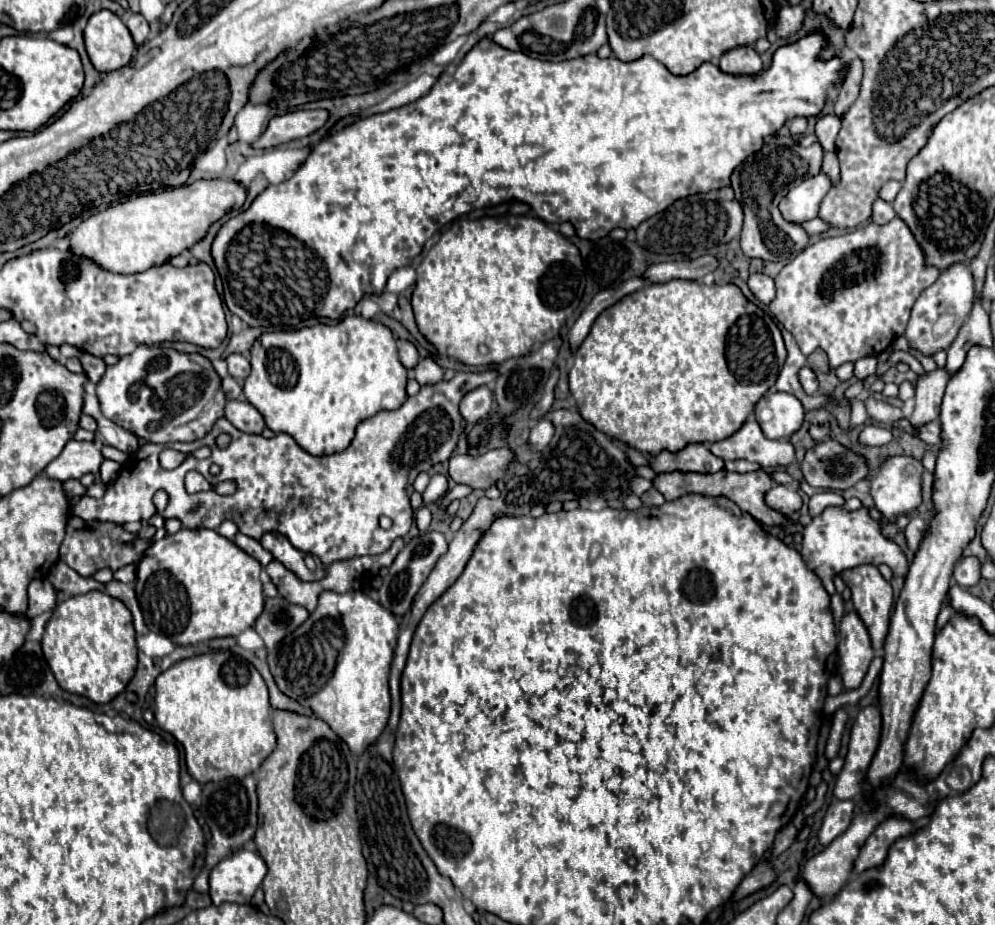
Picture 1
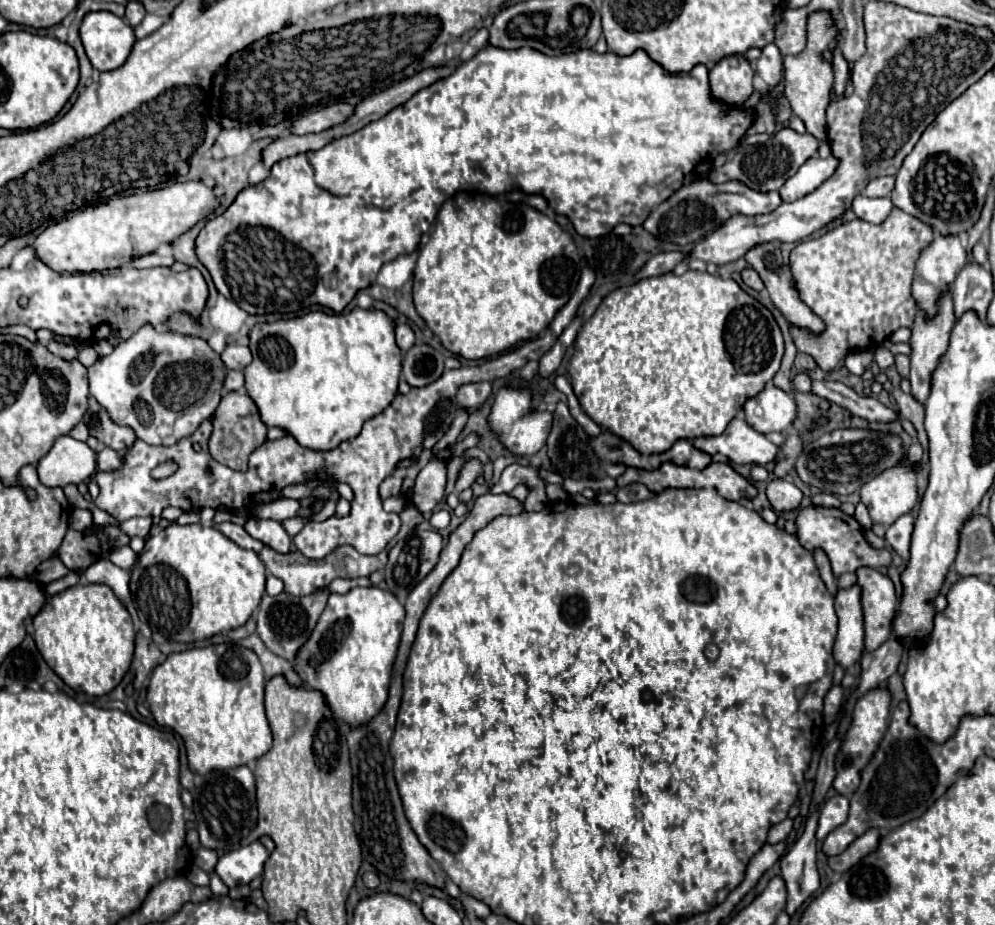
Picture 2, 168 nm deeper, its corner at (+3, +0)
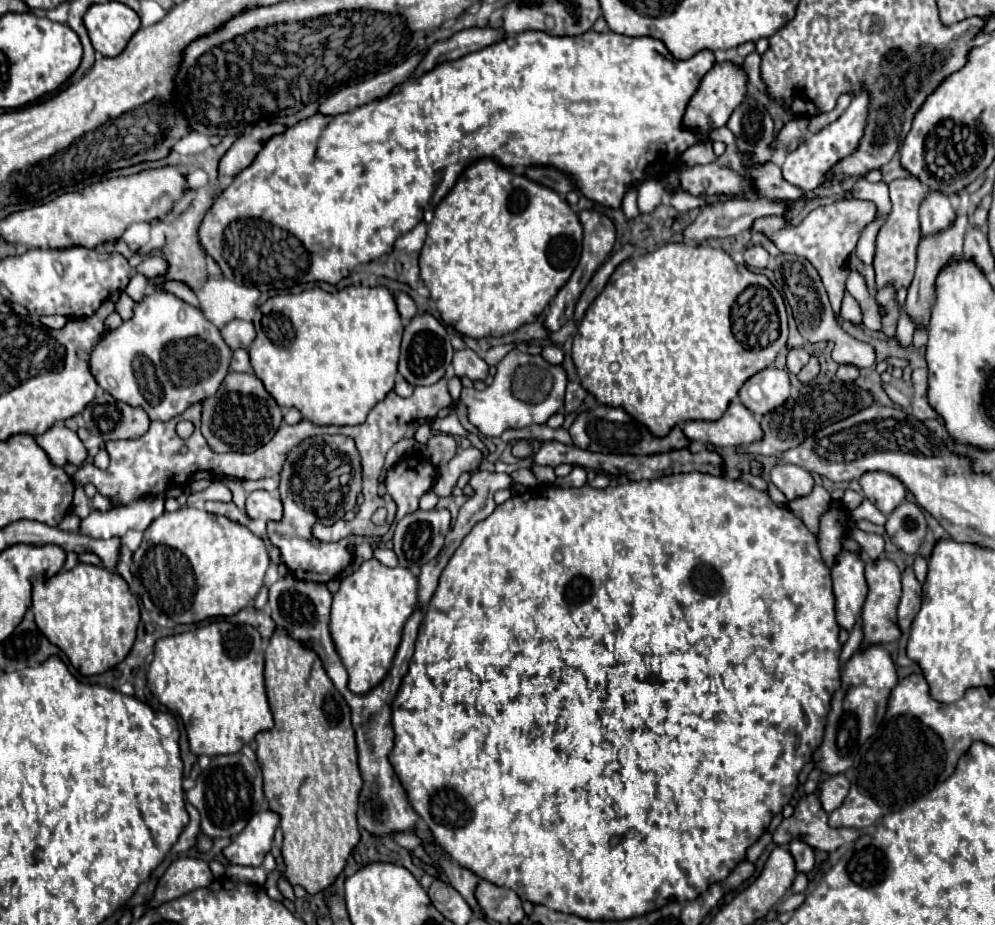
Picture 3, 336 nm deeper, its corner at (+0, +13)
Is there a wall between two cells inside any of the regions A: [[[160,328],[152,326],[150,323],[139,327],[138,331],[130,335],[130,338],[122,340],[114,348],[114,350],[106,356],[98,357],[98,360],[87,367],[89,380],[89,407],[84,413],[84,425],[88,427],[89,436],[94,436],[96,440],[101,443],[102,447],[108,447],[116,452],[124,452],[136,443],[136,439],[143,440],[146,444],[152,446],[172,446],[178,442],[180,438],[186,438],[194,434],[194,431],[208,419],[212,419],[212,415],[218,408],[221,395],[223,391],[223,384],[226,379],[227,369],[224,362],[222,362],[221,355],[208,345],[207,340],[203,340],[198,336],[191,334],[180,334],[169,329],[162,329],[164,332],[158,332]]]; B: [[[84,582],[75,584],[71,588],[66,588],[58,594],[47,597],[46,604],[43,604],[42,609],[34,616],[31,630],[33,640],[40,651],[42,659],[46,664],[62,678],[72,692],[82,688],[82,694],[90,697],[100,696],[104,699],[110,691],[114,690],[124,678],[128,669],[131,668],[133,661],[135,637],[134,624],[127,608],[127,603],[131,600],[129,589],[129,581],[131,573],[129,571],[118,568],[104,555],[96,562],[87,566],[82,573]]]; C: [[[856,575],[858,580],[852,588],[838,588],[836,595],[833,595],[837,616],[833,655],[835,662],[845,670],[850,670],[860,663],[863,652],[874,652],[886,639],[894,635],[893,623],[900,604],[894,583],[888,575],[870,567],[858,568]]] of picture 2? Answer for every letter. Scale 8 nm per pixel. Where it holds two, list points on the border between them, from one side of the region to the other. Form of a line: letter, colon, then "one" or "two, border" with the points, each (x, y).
A: two, border (90, 396), (108, 412), (108, 415), (114, 421), (120, 425), (131, 427), (137, 438)
B: two, border (84, 582), (105, 584), (125, 605)
C: two, border (857, 583), (861, 588), (860, 603), (862, 606), (864, 651)

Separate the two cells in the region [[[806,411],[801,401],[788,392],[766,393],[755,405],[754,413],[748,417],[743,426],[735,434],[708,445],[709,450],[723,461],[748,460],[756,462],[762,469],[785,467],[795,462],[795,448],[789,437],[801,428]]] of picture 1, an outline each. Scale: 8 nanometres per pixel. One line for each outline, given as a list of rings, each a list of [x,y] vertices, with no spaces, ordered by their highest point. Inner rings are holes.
[[[768,392],[755,405],[753,415],[767,438],[788,440],[801,428],[806,411],[793,394]]]
[[[750,415],[735,434],[708,445],[709,450],[723,461],[748,460],[756,462],[762,469],[785,467],[795,462],[795,448],[788,440],[769,439]]]

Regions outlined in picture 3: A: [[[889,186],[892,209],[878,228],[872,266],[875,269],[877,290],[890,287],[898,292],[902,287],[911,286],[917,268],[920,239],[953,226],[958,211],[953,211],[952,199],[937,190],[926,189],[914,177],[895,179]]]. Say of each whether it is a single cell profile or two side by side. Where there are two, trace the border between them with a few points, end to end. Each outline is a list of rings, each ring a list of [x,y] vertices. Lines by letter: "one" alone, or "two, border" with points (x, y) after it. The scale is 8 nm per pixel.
A: two, border (928, 190), (918, 211), (921, 238)

